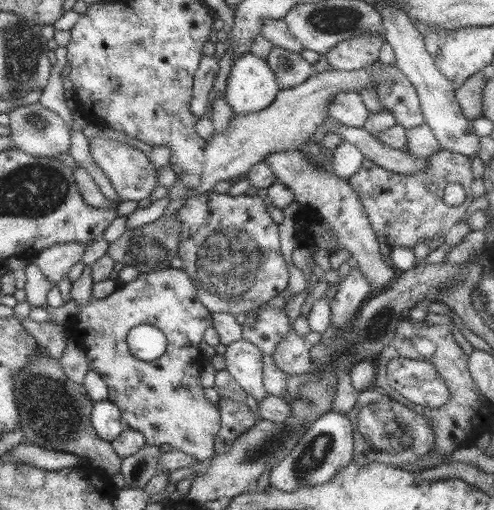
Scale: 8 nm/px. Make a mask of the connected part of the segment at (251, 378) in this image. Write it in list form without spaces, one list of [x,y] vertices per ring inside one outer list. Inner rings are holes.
[[[242,337],[225,347],[224,370],[240,387],[242,392],[250,394],[257,402],[264,399],[262,382],[261,351]]]

